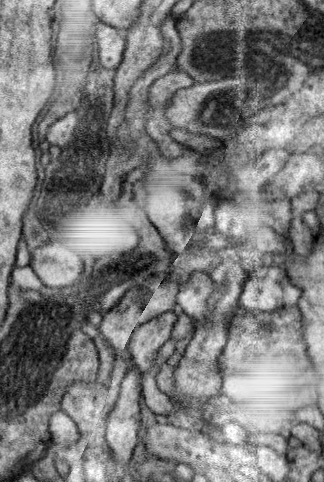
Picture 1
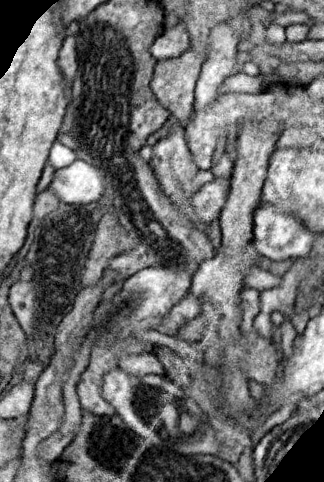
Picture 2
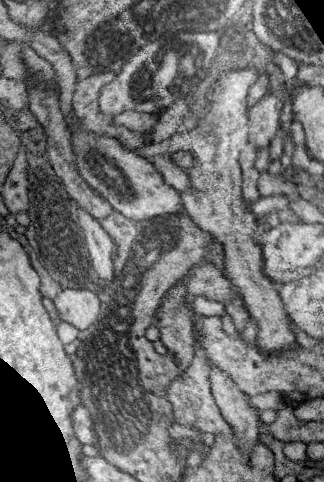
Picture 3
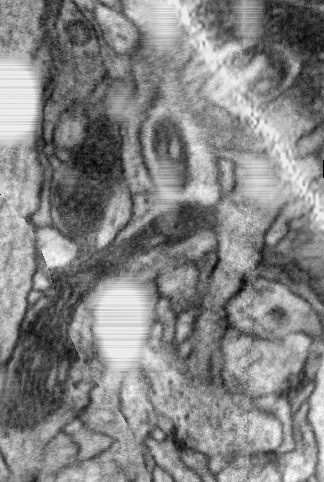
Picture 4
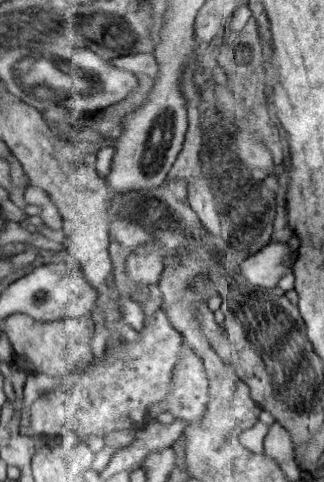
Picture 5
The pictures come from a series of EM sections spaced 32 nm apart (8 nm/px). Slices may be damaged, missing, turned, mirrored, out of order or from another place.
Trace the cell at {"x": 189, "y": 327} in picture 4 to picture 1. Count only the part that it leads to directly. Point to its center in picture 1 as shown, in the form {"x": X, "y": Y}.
{"x": 181, "y": 331}

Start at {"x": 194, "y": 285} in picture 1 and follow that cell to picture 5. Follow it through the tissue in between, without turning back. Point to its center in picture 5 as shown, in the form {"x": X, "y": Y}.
{"x": 144, "y": 265}

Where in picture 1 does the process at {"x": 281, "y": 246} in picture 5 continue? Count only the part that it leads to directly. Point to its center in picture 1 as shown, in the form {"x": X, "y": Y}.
{"x": 58, "y": 265}

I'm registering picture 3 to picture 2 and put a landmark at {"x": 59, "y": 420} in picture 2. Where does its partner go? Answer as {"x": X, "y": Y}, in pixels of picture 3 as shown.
{"x": 56, "y": 73}

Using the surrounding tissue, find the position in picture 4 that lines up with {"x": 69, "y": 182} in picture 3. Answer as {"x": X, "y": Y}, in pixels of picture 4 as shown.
{"x": 127, "y": 145}

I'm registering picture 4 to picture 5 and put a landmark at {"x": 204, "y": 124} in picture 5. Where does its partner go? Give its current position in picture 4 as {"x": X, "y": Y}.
{"x": 119, "y": 138}

